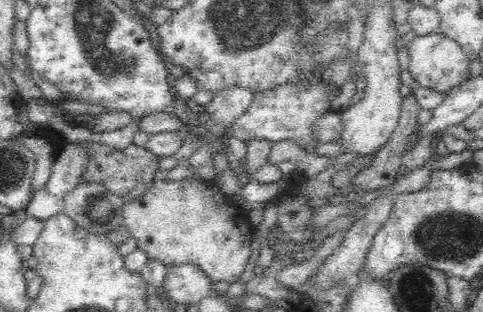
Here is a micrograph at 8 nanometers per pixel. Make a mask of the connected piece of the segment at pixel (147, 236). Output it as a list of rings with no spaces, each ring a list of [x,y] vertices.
[[[182,179],[176,182],[154,182],[144,196],[125,204],[123,207],[122,231],[127,236],[135,237],[138,247],[148,254],[149,259],[159,261],[164,265],[194,264],[214,283],[238,281],[248,261],[250,261],[250,238],[254,226],[247,217],[248,211],[236,202],[232,195],[218,191],[213,180]]]

